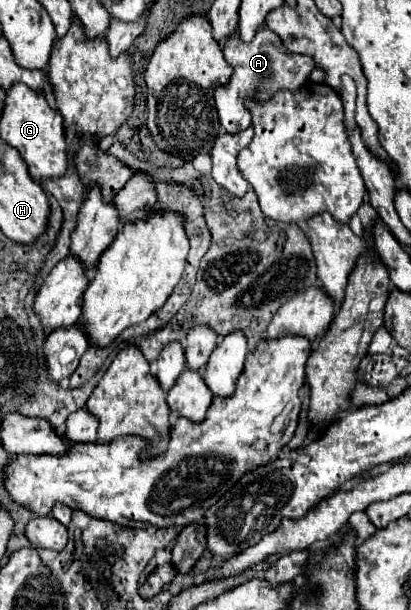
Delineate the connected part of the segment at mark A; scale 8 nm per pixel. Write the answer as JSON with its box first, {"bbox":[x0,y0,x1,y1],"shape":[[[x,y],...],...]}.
{"bbox":[215,26,315,134],"shape":[[[263,26],[253,36],[253,42],[241,42],[241,36],[235,32],[231,34],[223,44],[225,60],[233,66],[233,76],[225,86],[217,86],[215,90],[215,106],[219,112],[219,122],[225,132],[237,134],[251,124],[249,108],[245,106],[245,98],[257,98],[259,102],[265,102],[265,98],[271,98],[277,94],[277,90],[299,90],[313,72],[315,64],[313,58],[301,56],[301,54],[289,54],[285,50],[281,38],[269,30],[269,26]]]}

